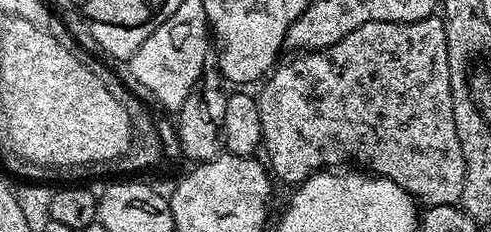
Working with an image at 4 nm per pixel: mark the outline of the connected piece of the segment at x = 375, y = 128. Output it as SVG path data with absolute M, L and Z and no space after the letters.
M430 16L418 22L372 22L355 28L343 40L331 44L322 50L310 50L300 56L293 56L290 62L282 61L264 79L260 87L261 94L257 98L259 104L259 120L263 120L263 154L269 157L268 169L274 179L282 178L285 182L300 184L314 172L324 171L326 168L337 168L342 164L357 164L366 171L372 172L378 178L389 178L399 188L403 188L408 194L420 196L425 194L426 203L429 206L448 206L449 190L445 187L445 178L456 179L459 174L459 155L461 153L461 141L459 132L455 128L455 116L453 115L453 97L451 96L451 84L449 83L449 65L447 64L447 36L445 35L445 23L440 17Z

